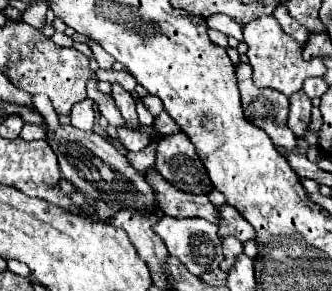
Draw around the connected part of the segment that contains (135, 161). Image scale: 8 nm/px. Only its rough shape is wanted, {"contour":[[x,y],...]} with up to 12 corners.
{"contour":[[155,142],[141,152],[129,152],[127,160],[137,172],[155,164]]}

